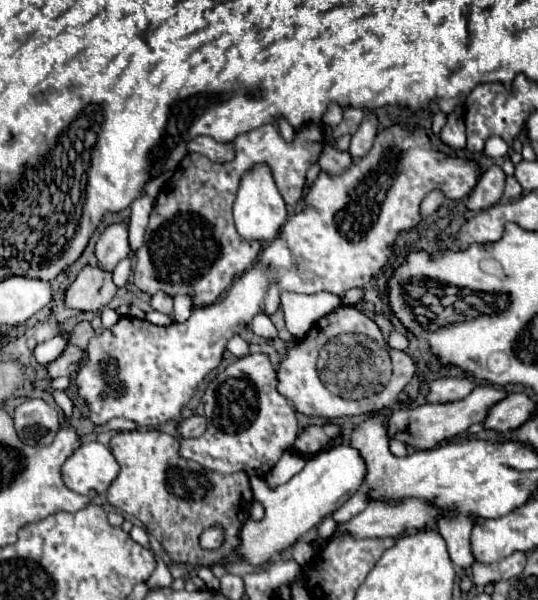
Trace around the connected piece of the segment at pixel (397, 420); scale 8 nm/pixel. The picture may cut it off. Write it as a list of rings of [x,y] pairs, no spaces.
[[[481,385],[481,387],[475,387],[467,397],[453,401],[453,403],[443,403],[443,405],[427,403],[427,405],[419,405],[419,407],[403,407],[389,415],[387,435],[391,439],[403,441],[405,445],[411,445],[413,449],[433,449],[439,443],[443,443],[455,435],[461,435],[463,431],[467,431],[469,425],[483,423],[489,407],[495,405],[503,397],[505,397],[505,391],[499,391],[491,385]]]

